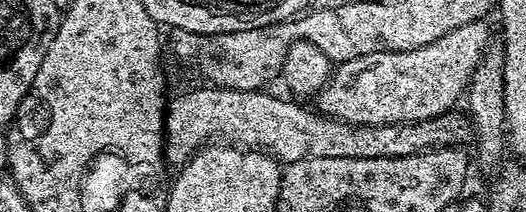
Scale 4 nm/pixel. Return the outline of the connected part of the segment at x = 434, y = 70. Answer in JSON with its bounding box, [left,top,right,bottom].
[316,21,491,126]

